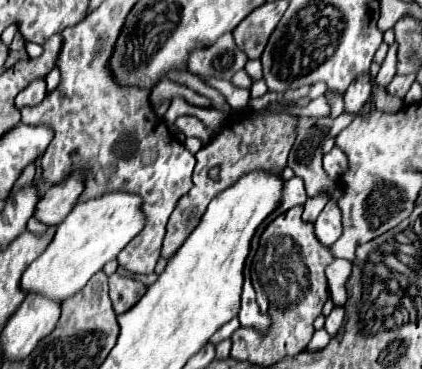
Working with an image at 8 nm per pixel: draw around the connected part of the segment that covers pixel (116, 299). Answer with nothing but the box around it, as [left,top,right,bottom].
[109,274,147,314]

